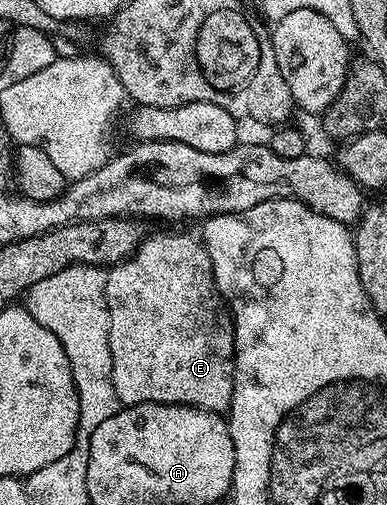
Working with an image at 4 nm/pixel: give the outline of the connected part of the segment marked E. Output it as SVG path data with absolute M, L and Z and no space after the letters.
M158 232L155 236L147 235L139 244L138 248L120 264L115 264L106 273L106 301L108 302L108 314L110 315L110 325L108 326L108 346L112 350L112 386L116 390L116 398L119 405L129 406L132 404L191 404L193 408L207 408L210 412L219 414L229 413L230 403L234 397L234 317L228 311L228 305L222 299L218 289L214 286L214 275L212 274L212 262L208 258L208 250L202 245L201 239L197 235L189 236L186 232Z

